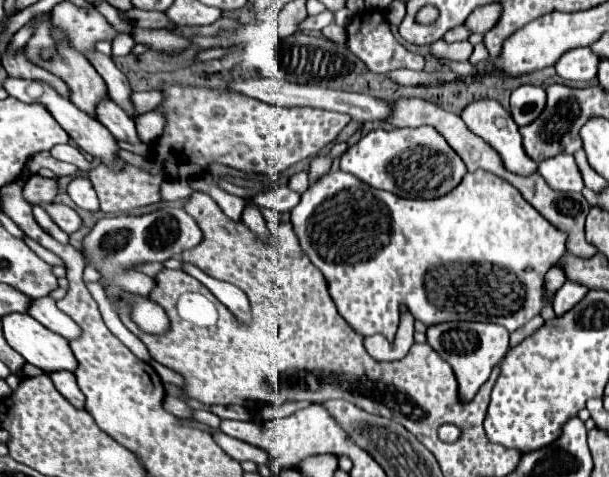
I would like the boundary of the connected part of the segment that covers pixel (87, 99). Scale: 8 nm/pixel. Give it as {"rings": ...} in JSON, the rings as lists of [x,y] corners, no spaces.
{"rings":[[[45,18],[45,20],[41,22],[41,26],[37,28],[37,32],[33,34],[33,38],[25,44],[27,58],[29,58],[33,64],[37,64],[37,66],[41,66],[41,68],[53,72],[55,76],[63,78],[63,80],[67,82],[67,86],[71,88],[71,98],[73,98],[75,106],[79,106],[79,108],[81,108],[85,114],[89,114],[91,118],[97,118],[97,106],[99,106],[99,102],[103,102],[103,100],[109,98],[105,80],[99,76],[99,72],[93,68],[93,64],[91,64],[85,56],[81,56],[79,52],[69,50],[69,48],[65,48],[65,46],[57,46],[57,48],[55,48],[55,42],[57,42],[57,40],[59,40],[59,34],[51,28],[49,18]]]}

